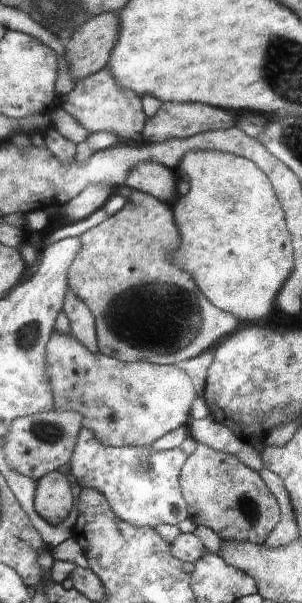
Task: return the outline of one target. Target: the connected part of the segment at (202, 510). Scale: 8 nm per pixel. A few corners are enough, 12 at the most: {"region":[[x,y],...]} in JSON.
{"region":[[205,444],[179,474],[189,518],[266,544],[280,519],[255,469]]}

